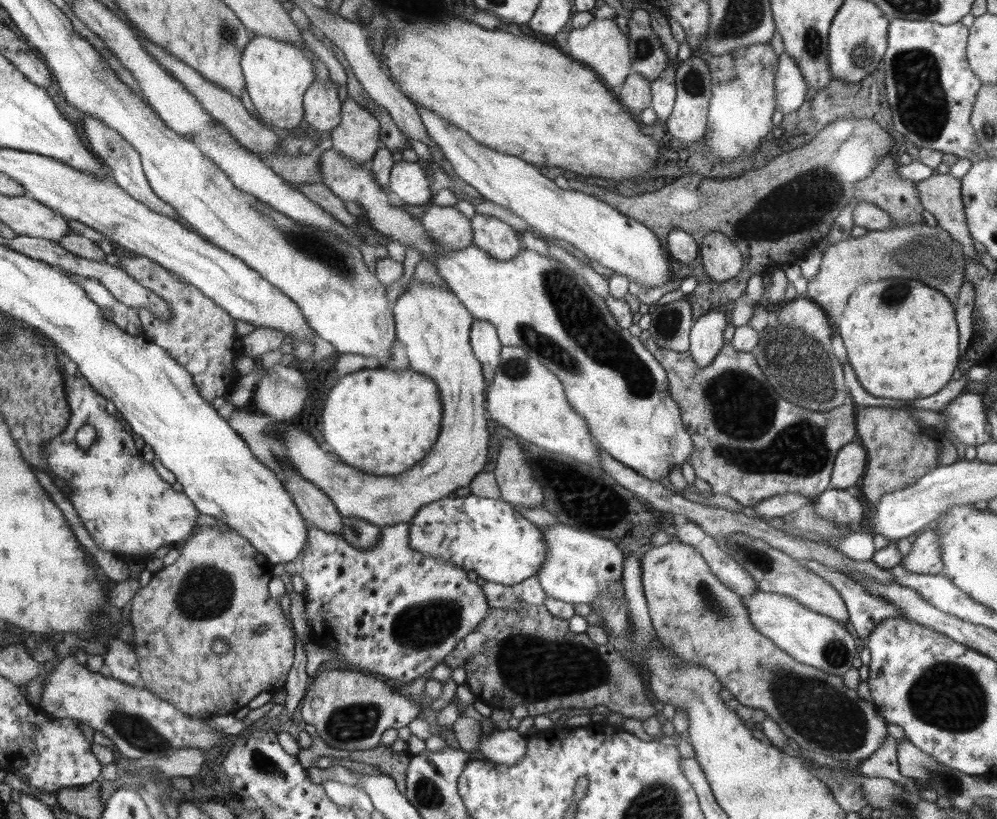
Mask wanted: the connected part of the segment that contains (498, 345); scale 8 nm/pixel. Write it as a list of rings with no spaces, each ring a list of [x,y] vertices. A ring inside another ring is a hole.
[[[473,319],[469,338],[474,356],[480,362],[486,389],[488,389],[501,364],[502,343],[498,338],[496,327],[487,320]]]

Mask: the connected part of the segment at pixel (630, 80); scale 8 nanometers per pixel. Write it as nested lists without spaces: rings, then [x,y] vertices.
[[[638,73],[629,74],[615,94],[620,104],[635,117],[650,107],[652,101],[650,81]]]

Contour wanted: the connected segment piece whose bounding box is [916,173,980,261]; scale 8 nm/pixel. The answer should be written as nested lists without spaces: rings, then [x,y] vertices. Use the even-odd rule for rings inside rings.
[[[949,173],[936,174],[918,182],[916,189],[920,193],[922,207],[934,215],[937,225],[960,242],[961,251],[966,257],[980,261],[979,252],[974,248],[974,240],[968,230],[959,180]]]

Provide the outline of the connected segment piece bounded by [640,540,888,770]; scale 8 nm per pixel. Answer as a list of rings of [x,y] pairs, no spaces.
[[[680,540],[658,547],[652,545],[640,563],[648,612],[660,642],[664,642],[678,657],[708,668],[740,704],[766,712],[766,716],[782,728],[786,738],[794,739],[801,748],[808,750],[812,760],[834,769],[857,770],[864,759],[882,746],[888,723],[878,714],[874,704],[861,697],[857,690],[848,688],[841,676],[800,664],[758,632],[750,621],[741,596],[718,580],[710,565],[692,545]]]

